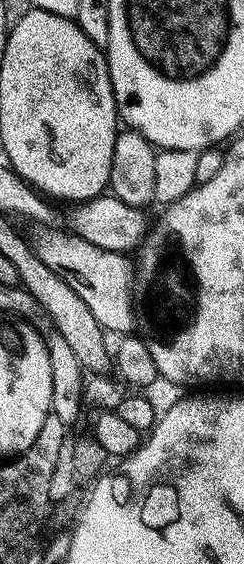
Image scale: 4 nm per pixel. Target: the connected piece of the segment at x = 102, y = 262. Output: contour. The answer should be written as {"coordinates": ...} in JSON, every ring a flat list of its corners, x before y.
{"coordinates":[[41,229,35,240,35,250,43,264,59,275,79,295,80,300,91,309,101,328,106,332,129,333,135,327,135,311,133,315,133,291,135,295,135,267,128,254,112,251,111,249,99,249,99,245,91,245,91,241,83,241,83,237,74,235,72,230,49,231,53,229]]}

